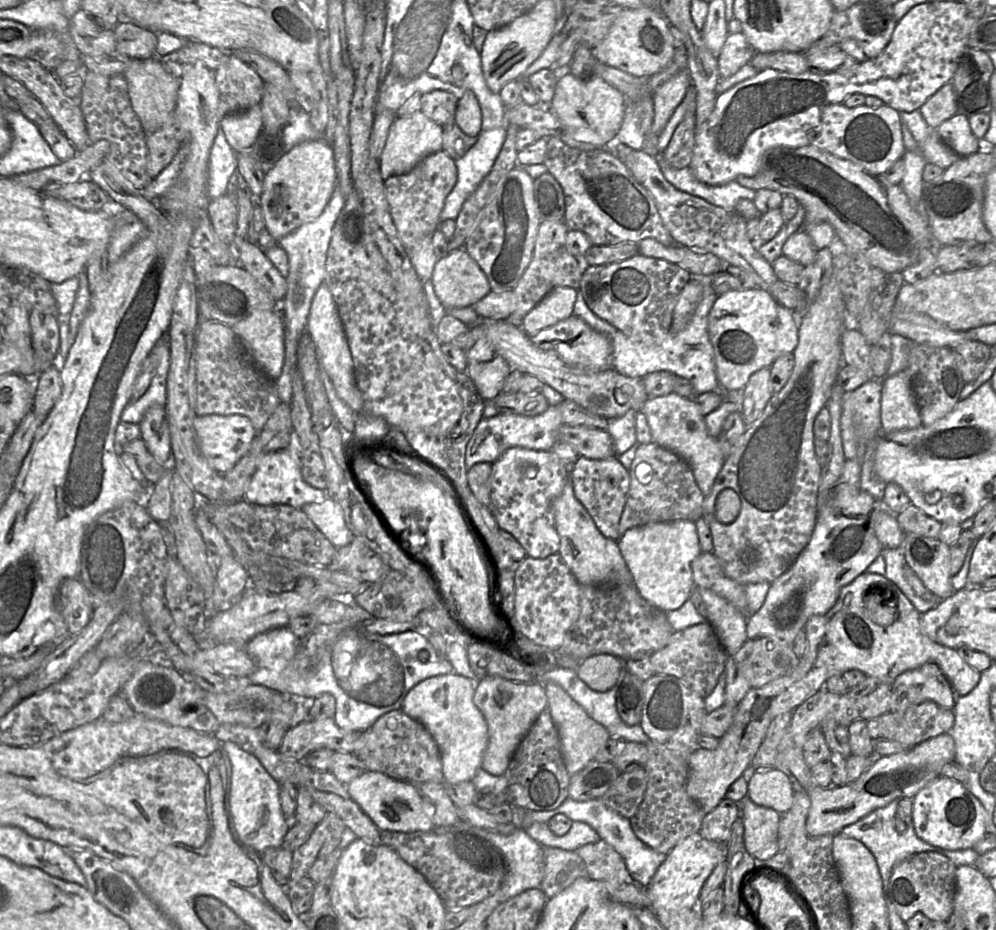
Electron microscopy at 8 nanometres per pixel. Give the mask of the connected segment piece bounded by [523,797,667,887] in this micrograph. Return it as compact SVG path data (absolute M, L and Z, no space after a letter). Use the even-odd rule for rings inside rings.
M570 797L558 808L549 811L526 811L523 828L532 823L548 823L557 814L565 814L572 821L581 821L591 826L602 840L611 845L625 860L631 876L643 886L647 887L658 868L665 861L667 854L657 852L643 843L634 833L630 819L608 808L601 799L577 801Z

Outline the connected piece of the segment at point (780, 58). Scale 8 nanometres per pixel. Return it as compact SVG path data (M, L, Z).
M789 51L756 52L749 63L757 71L766 68L794 74L808 71L808 63L805 55Z

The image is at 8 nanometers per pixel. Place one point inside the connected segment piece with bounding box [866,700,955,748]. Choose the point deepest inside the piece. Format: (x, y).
(920, 722)

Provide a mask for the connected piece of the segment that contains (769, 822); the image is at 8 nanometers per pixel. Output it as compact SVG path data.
M743 798L744 841L757 862L766 861L780 851L778 829L781 814Z

